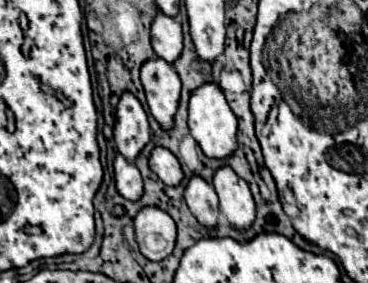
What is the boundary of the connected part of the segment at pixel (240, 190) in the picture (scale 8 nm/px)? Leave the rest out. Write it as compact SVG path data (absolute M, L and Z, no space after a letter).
M221 166L213 176L213 186L227 220L239 230L249 228L255 220L255 202L247 182L231 166Z

